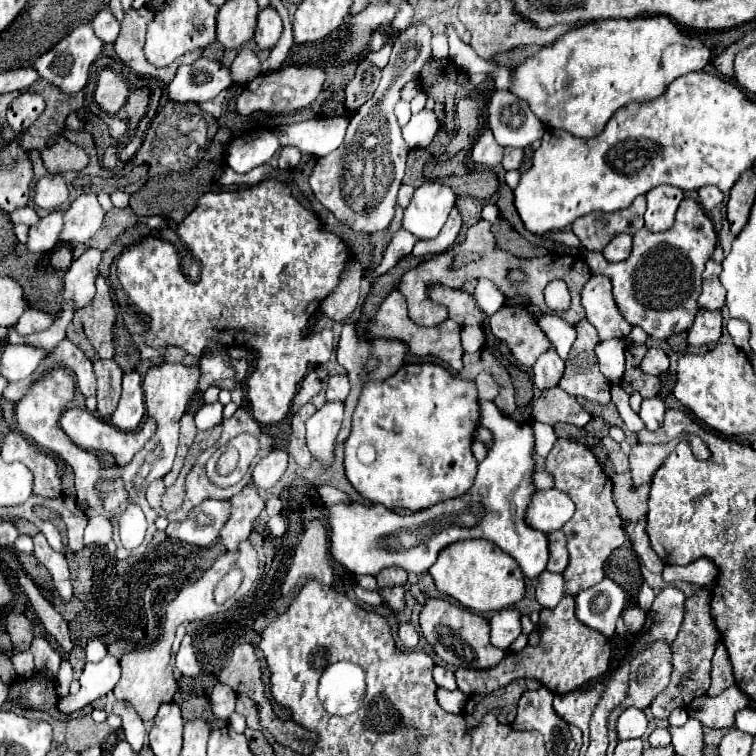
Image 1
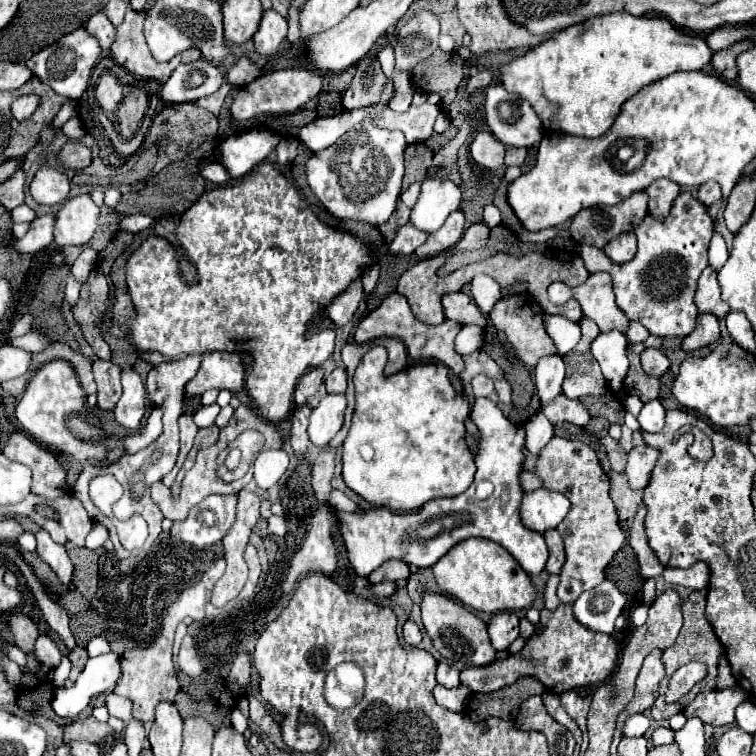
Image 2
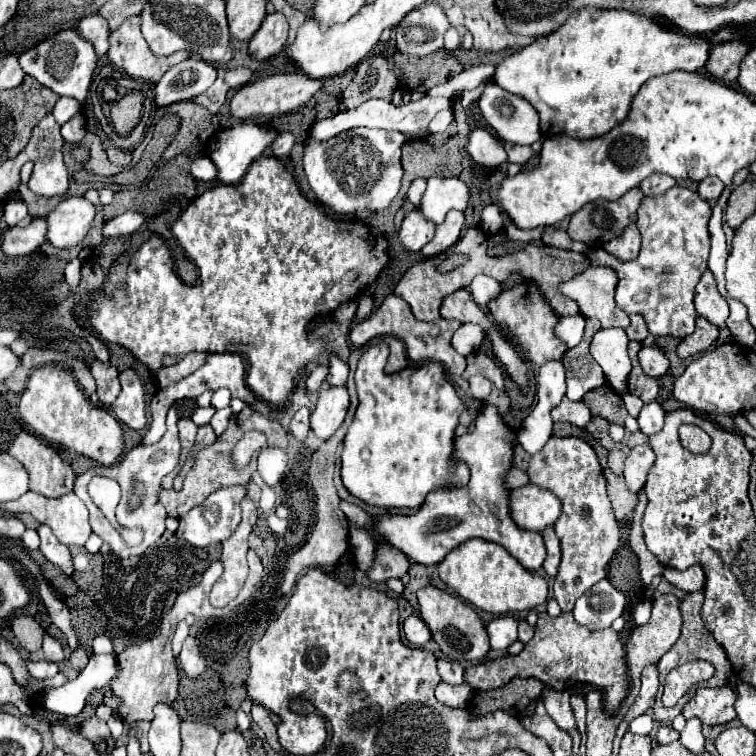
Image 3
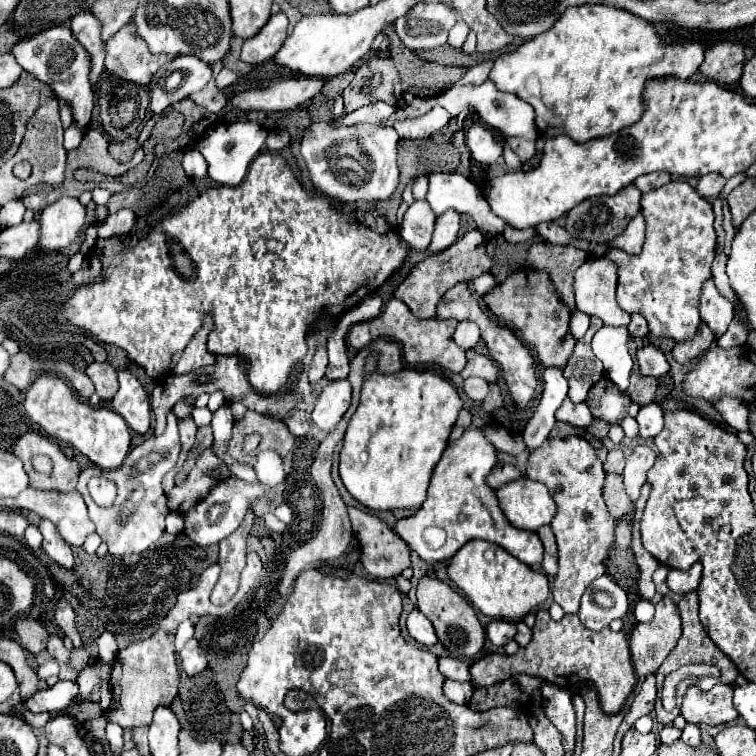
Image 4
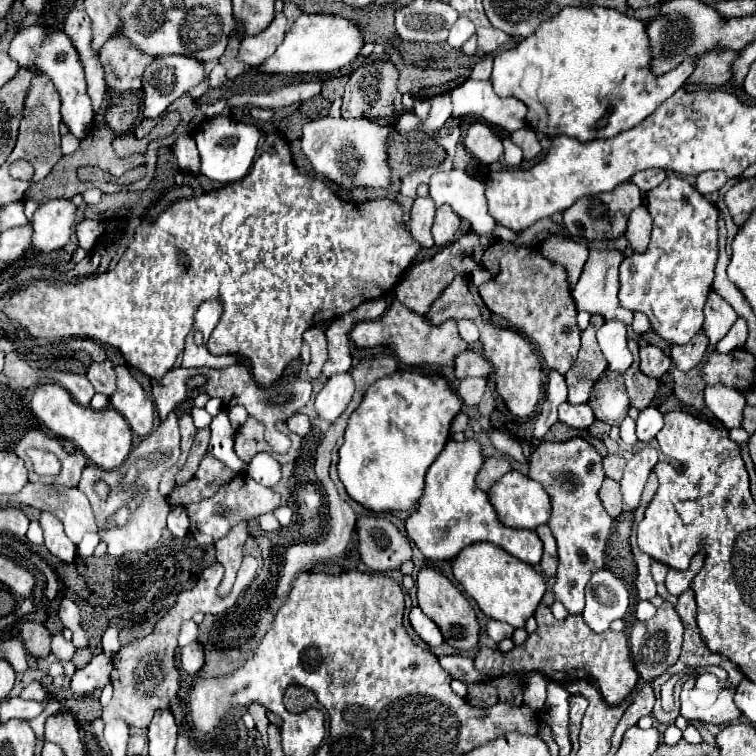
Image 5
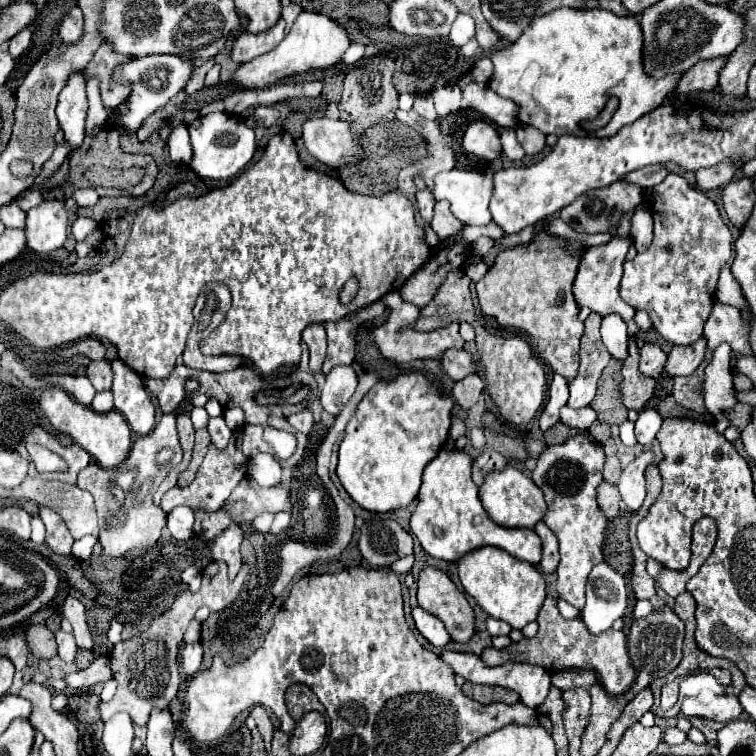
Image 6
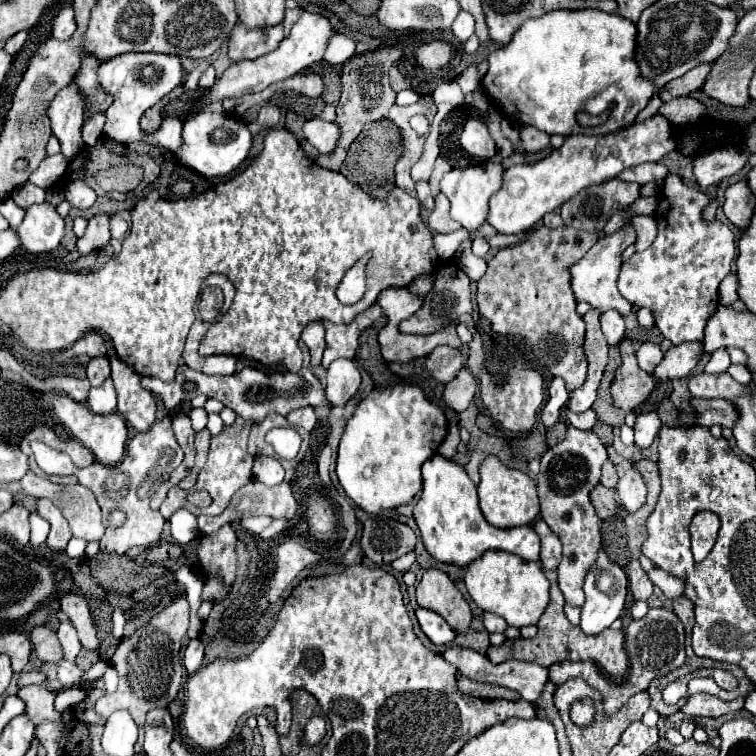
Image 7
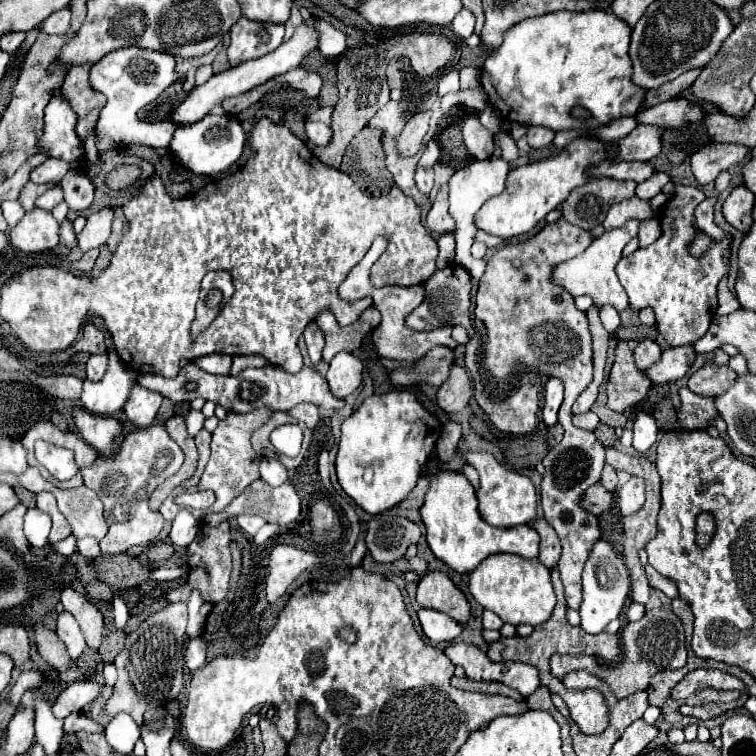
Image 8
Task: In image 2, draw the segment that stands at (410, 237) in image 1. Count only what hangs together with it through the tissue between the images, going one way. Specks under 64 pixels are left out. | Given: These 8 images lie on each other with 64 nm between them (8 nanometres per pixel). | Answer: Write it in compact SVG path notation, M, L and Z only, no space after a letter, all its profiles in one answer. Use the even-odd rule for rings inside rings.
M408 222L398 230L390 250L392 250L392 254L412 254L420 244L424 244L428 240L428 236L430 236L428 232L422 232L412 222ZM375 264L362 276L362 286L366 294L371 295L379 279L380 265Z

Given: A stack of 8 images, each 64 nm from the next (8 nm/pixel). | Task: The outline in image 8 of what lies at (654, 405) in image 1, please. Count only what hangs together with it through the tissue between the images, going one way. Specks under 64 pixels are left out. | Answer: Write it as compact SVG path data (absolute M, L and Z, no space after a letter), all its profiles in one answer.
M640 412L634 420L634 438L632 438L632 448L640 454L644 454L658 438L658 428L656 428L656 422L650 414L646 412Z

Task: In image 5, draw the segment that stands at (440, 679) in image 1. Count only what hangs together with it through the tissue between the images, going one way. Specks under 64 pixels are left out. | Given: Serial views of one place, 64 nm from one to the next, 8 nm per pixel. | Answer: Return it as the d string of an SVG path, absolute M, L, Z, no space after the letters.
M442 656L440 664L444 670L448 670L452 674L452 678L462 680L464 684L472 684L472 682L484 682L490 676L482 674L480 670L474 668L474 658L466 658L466 656Z

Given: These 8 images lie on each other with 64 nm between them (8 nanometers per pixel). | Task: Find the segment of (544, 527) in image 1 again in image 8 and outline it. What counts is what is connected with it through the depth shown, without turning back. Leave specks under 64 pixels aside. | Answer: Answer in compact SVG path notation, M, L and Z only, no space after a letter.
M474 452L466 454L466 461L476 466L480 474L480 488L476 492L478 498L478 512L488 522L490 526L500 526L500 528L510 528L518 524L528 524L536 516L536 506L538 506L538 496L532 480L528 476L522 476L514 470L508 470L496 462L492 454L486 452Z

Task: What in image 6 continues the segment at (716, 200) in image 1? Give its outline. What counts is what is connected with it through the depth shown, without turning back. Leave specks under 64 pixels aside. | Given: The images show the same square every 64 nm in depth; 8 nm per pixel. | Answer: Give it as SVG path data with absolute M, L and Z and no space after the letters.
M720 162L710 168L700 168L696 172L696 186L704 192L722 188L732 180L732 176L736 174L738 168L740 168L740 162Z

